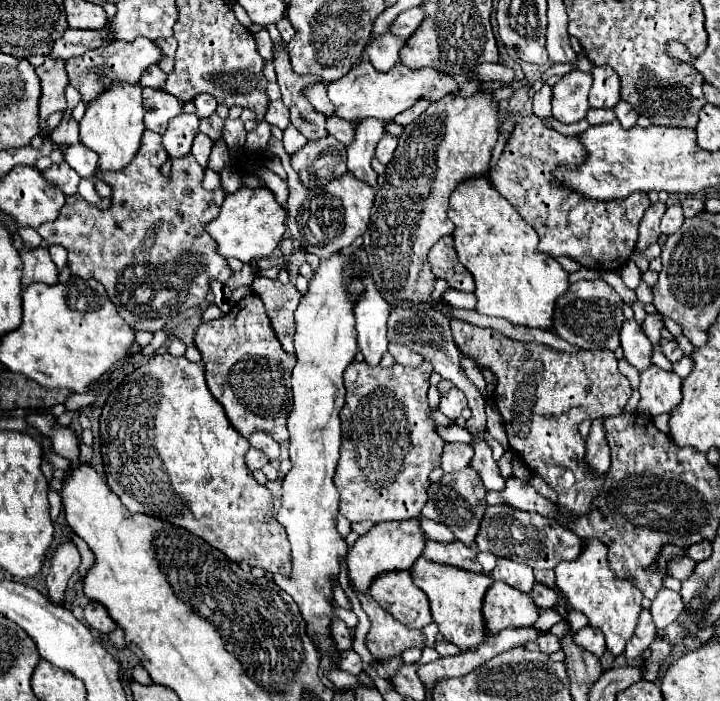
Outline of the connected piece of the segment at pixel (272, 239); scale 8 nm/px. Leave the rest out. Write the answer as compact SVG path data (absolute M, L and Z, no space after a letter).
M241 187L239 191L225 197L219 217L207 223L205 231L215 239L219 255L223 255L225 259L235 257L243 263L249 263L251 259L269 257L273 253L273 249L283 239L285 217L287 217L285 209L275 201L269 189Z

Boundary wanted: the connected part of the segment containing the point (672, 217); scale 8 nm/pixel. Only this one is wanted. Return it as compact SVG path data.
M677 203L677 205L671 205L671 207L665 211L663 219L661 219L661 233L665 233L665 235L675 233L675 231L683 225L683 221L685 221L685 217L683 217L681 205L679 205L679 203Z

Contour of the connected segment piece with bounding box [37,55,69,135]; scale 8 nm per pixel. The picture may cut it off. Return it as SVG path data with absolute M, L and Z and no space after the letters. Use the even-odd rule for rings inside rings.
M47 55L45 63L41 67L37 67L37 75L41 79L41 105L39 105L41 135L47 135L47 125L45 125L47 115L67 109L65 87L69 85L69 79L67 79L67 71L65 71L65 61L51 59Z

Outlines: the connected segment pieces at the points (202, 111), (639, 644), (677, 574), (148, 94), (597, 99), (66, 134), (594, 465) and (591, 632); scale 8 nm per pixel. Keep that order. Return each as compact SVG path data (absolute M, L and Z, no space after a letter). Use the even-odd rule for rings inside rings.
M201 93L201 95L197 95L193 103L195 103L195 107L197 107L197 115L199 115L199 119L209 117L209 115L215 111L215 107L217 107L215 97L211 97L209 93Z
M643 609L641 615L639 615L639 623L637 623L637 627L635 627L635 633L633 633L633 637L627 641L625 657L627 657L627 659L635 659L639 653L643 653L645 649L649 649L649 645L651 645L653 639L655 639L655 633L657 633L657 629L655 629L655 625L653 625L653 621L651 621L651 615L649 615L647 609Z
M689 557L675 559L675 561L671 561L671 563L669 563L669 567L667 567L669 575L671 575L671 577L675 577L675 579L679 579L679 581L689 579L689 577L691 577L691 573L693 573L693 569L695 569L695 561L691 561Z
M143 89L143 107L145 107L145 127L163 135L167 131L169 119L181 113L183 103L159 89Z
M593 67L593 87L589 93L589 105L591 107L605 107L613 109L621 95L619 95L619 77L615 77L615 71L611 67Z
M65 113L63 119L59 121L59 125L53 129L51 139L57 143L63 143L63 145L79 143L79 123L69 113Z
M603 419L593 421L585 445L587 445L587 469L591 469L591 473L605 475L605 471L609 469L609 447L605 441Z
M587 625L587 627L583 627L581 631L577 631L573 639L575 639L575 643L581 645L583 649L595 653L597 657L603 657L603 653L605 653L605 637L603 637L603 633L601 633L599 629Z

